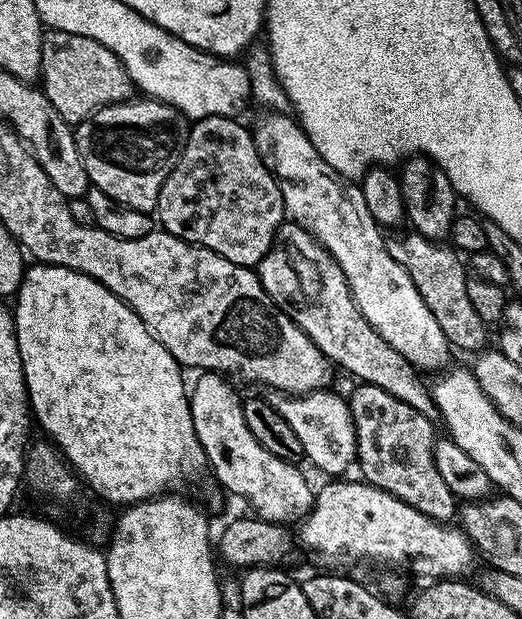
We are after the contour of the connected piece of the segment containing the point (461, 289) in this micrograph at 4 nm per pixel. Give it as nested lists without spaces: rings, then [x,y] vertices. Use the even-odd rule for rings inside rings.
[[[411,230],[405,232],[405,236],[392,234],[385,239],[384,245],[390,258],[394,258],[394,262],[406,270],[406,274],[410,274],[410,282],[414,282],[418,294],[422,294],[422,302],[430,306],[430,314],[434,314],[438,326],[442,326],[442,334],[446,334],[449,345],[453,349],[461,348],[464,352],[472,352],[471,354],[479,353],[485,347],[484,339],[487,338],[489,329],[482,318],[478,318],[466,294],[470,276],[465,261],[447,243],[428,240]]]

